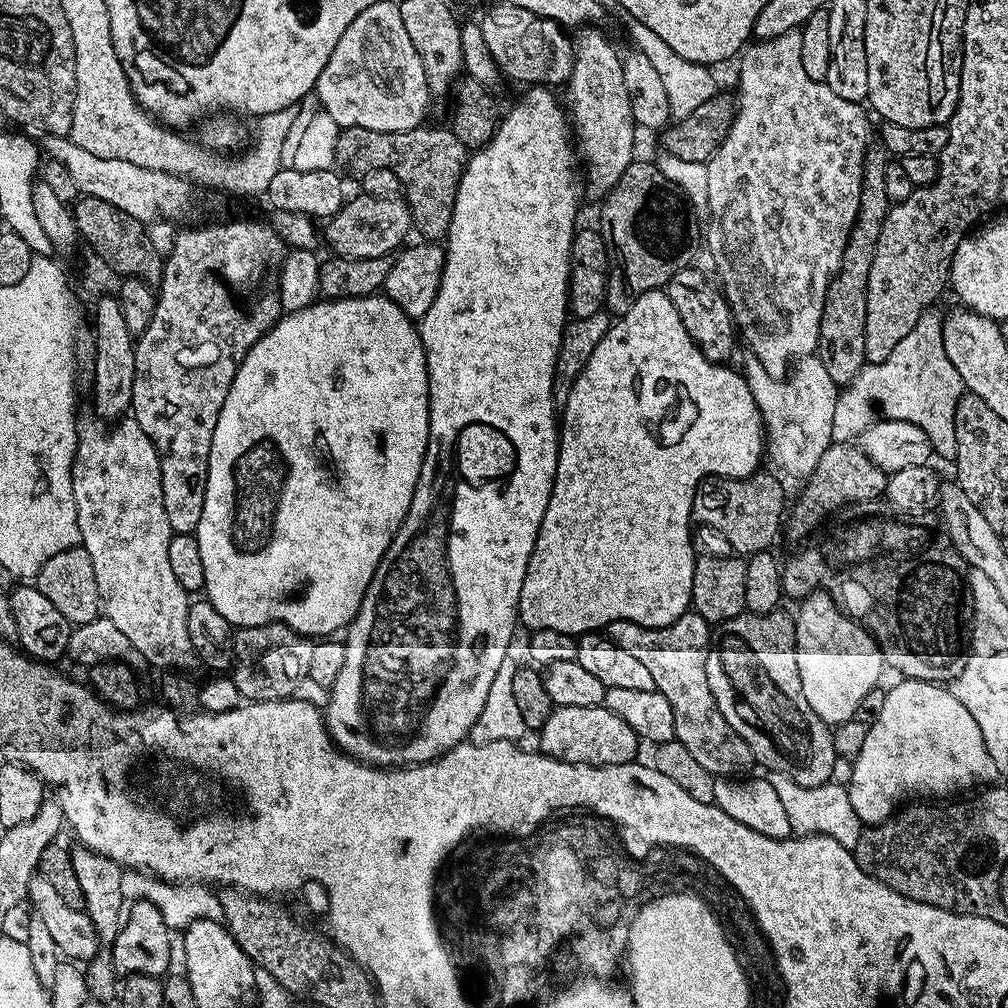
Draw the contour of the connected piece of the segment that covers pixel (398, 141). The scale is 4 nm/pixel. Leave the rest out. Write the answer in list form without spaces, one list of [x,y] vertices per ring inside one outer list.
[[[362,126],[345,128],[337,138],[336,164],[345,173],[353,172],[356,178],[364,176],[372,168],[389,168],[398,174],[398,182],[402,199],[408,205],[412,215],[412,227],[418,233],[421,232],[423,239],[428,242],[440,242],[447,237],[450,230],[450,222],[454,214],[454,202],[458,194],[460,179],[464,168],[468,164],[470,152],[464,148],[462,142],[455,137],[451,127],[428,128],[421,126],[402,130],[401,132],[379,132],[378,130],[366,130]]]

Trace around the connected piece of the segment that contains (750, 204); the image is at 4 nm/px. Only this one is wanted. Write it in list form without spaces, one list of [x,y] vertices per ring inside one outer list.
[[[799,30],[794,32],[787,32],[786,34],[778,34],[778,38],[770,38],[769,40],[756,40],[749,43],[747,47],[743,49],[740,60],[740,96],[735,97],[736,101],[736,116],[732,119],[732,125],[730,126],[726,138],[722,142],[722,146],[718,146],[718,150],[709,158],[706,162],[706,194],[708,195],[708,207],[706,209],[706,215],[709,216],[712,221],[707,221],[706,224],[706,248],[708,244],[708,252],[712,255],[712,264],[716,267],[716,272],[720,275],[718,279],[719,287],[724,293],[725,300],[728,301],[728,305],[732,307],[732,319],[738,325],[738,336],[742,341],[742,344],[749,349],[747,351],[755,359],[758,360],[765,367],[766,372],[771,376],[783,377],[785,373],[789,371],[790,365],[793,362],[797,362],[804,356],[811,356],[817,351],[817,344],[819,342],[819,323],[822,321],[822,306],[824,305],[824,299],[826,298],[826,290],[830,286],[833,276],[840,268],[842,262],[842,254],[846,250],[846,242],[848,241],[848,233],[846,231],[846,220],[844,224],[844,200],[852,200],[851,202],[859,201],[860,198],[860,186],[864,180],[864,157],[870,147],[870,141],[868,141],[868,120],[864,117],[863,107],[860,104],[854,102],[846,102],[846,98],[838,98],[838,94],[834,94],[834,90],[830,90],[830,86],[827,82],[822,80],[811,80],[806,78],[806,70],[802,70],[802,34]]]

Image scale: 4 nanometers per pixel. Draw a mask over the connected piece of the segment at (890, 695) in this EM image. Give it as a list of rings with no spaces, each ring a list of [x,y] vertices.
[[[904,678],[899,682],[901,684],[887,689],[882,714],[868,728],[862,750],[851,765],[852,781],[847,781],[846,784],[850,806],[854,806],[854,814],[858,814],[861,825],[864,826],[887,820],[897,806],[905,803],[904,796],[948,798],[951,797],[948,795],[952,788],[960,792],[963,788],[974,787],[975,784],[984,786],[995,781],[992,779],[998,775],[996,763],[982,738],[982,730],[978,730],[978,722],[974,722],[970,710],[966,710],[966,706],[958,702],[955,692],[931,680]]]

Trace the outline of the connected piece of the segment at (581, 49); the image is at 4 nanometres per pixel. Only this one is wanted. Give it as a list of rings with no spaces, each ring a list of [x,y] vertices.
[[[580,26],[575,29],[574,35],[571,37],[572,42],[572,73],[568,79],[566,85],[566,91],[568,93],[562,96],[563,103],[566,105],[567,115],[570,117],[571,127],[574,129],[574,140],[578,145],[578,156],[581,161],[584,160],[588,163],[588,176],[586,172],[586,188],[593,192],[597,198],[603,198],[607,196],[608,191],[612,189],[613,186],[618,182],[618,178],[622,178],[622,174],[626,170],[626,166],[630,166],[634,159],[634,153],[632,151],[636,148],[636,134],[638,134],[638,127],[631,116],[630,112],[630,101],[628,94],[626,94],[625,79],[623,78],[623,59],[621,53],[616,53],[616,48],[614,45],[608,41],[607,36],[604,34],[600,26]]]

